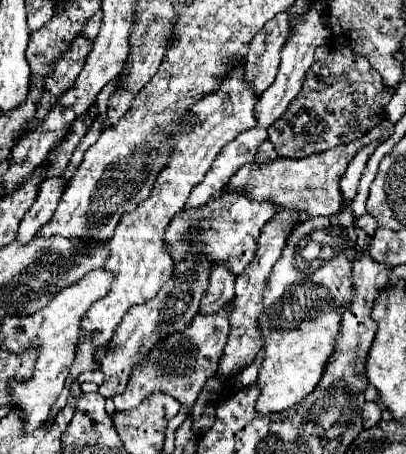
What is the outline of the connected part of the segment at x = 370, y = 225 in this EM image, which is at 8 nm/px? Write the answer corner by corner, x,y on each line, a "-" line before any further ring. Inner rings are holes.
362,215
362,217
358,217
358,219
356,219
356,225
358,225
368,237
372,237
374,231
376,231
376,221
374,221
372,215

